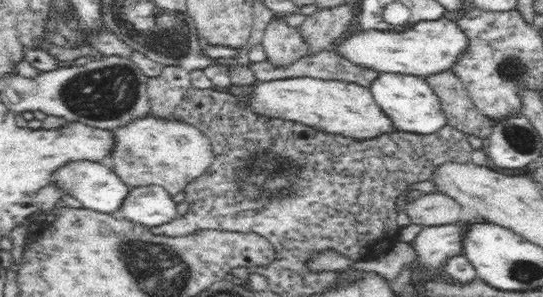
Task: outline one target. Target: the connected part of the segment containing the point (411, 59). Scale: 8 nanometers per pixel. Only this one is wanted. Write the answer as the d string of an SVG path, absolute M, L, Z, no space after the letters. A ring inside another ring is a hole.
M444 16L443 20L421 21L400 31L364 30L339 42L335 46L335 52L343 60L359 68L424 78L451 69L455 60L465 50L467 43L465 33L459 30L455 20L445 20Z

